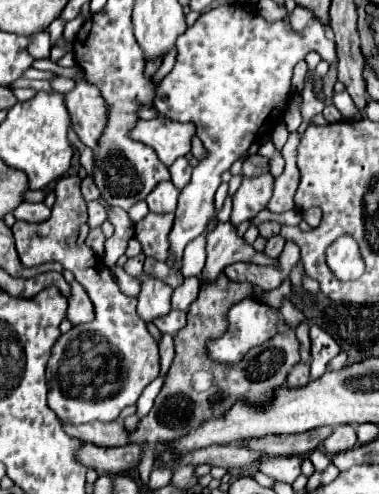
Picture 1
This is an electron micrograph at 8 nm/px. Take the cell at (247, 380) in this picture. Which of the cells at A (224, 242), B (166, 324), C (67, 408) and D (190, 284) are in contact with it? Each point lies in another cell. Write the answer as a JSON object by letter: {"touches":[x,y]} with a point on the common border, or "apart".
{"A":{"touches":[213,280]},"B":{"touches":[184,325]},"C":{"touches":[90,421]},"D":{"touches":[195,299]}}

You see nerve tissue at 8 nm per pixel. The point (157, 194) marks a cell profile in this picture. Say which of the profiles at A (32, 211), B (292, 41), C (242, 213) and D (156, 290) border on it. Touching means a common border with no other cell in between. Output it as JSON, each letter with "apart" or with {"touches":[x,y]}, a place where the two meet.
{"A":"apart","B":{"touches":[176,201]},"C":"apart","D":"apart"}

